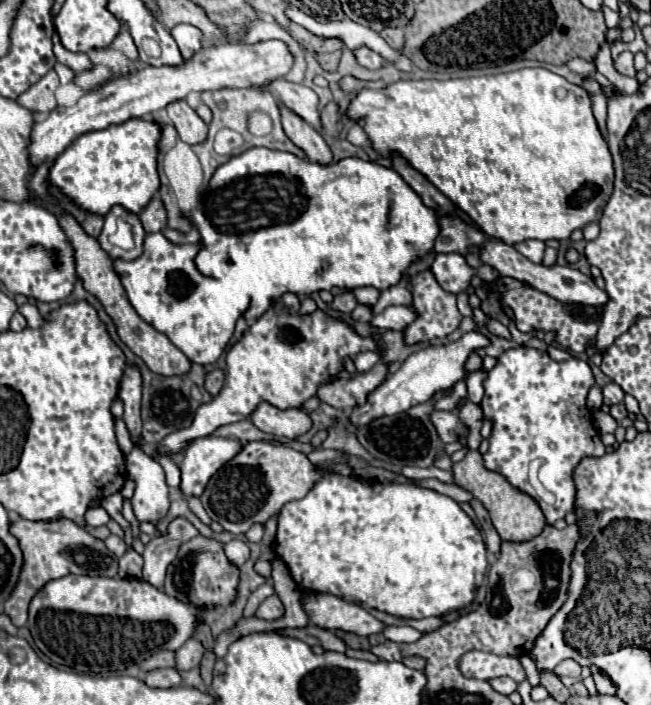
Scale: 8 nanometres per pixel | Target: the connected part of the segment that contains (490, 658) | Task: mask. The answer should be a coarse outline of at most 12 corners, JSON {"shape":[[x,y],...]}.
{"shape":[[472,650],[460,658],[468,678],[526,680],[518,656]]}

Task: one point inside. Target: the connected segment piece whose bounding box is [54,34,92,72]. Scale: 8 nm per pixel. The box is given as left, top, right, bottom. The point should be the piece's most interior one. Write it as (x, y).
(79, 62)

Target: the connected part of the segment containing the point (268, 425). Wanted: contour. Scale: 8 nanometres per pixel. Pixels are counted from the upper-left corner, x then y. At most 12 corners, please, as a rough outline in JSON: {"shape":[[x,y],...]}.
{"shape":[[262,402],[250,420],[278,438],[298,438],[312,426],[300,408]]}

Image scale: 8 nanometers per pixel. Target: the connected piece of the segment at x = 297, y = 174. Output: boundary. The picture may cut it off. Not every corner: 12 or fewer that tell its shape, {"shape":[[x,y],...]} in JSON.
{"shape":[[250,148],[194,212],[246,320],[398,284],[436,212],[394,170]]}

